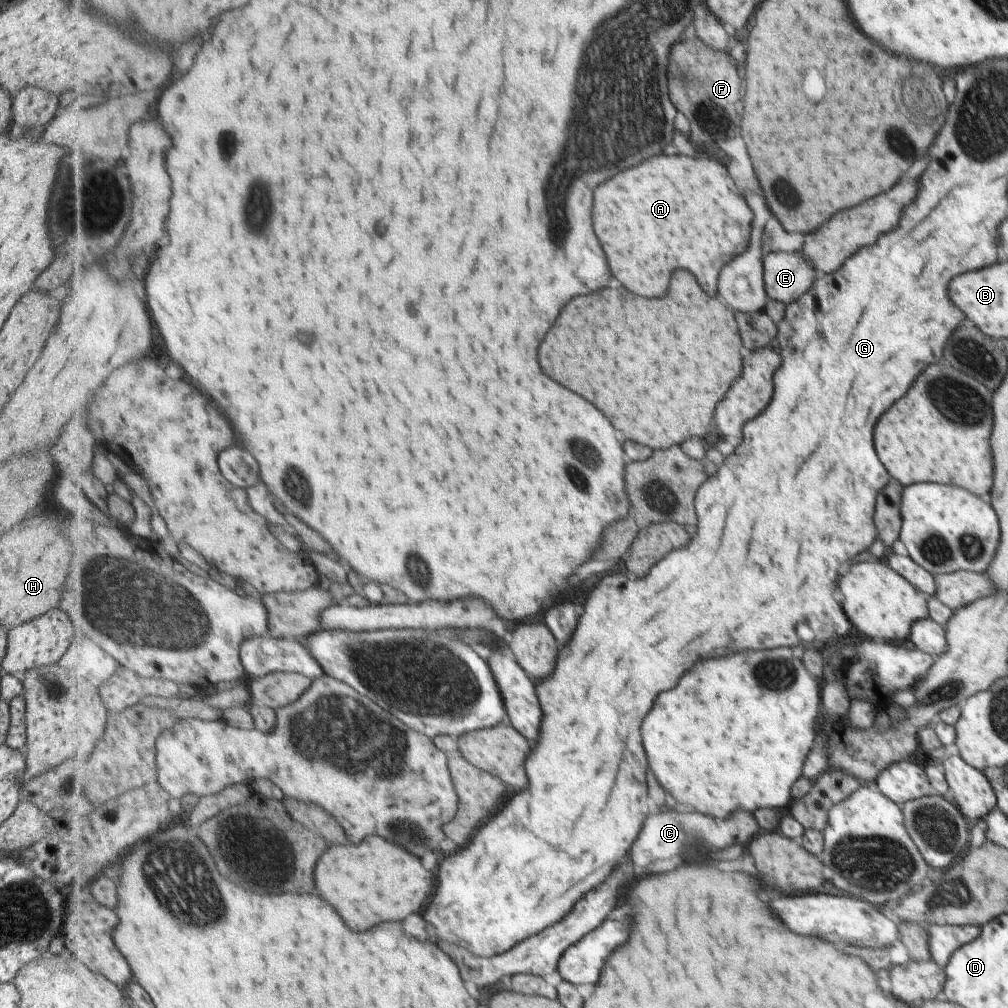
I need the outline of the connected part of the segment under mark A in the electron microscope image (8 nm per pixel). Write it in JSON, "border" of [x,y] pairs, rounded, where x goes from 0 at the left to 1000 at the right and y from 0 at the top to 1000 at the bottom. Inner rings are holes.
{"border":[[[697,152],[691,157],[650,155],[638,161],[636,167],[620,169],[594,185],[590,196],[592,216],[588,218],[592,234],[604,252],[608,274],[636,294],[660,294],[672,266],[691,272],[699,290],[711,294],[715,268],[738,251],[744,241],[746,206],[733,192],[722,164],[717,165]],[[624,256],[636,262],[620,264]]]}

